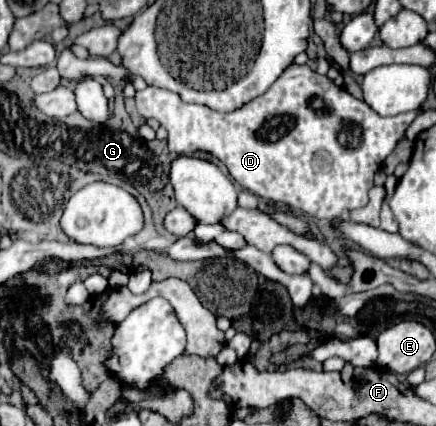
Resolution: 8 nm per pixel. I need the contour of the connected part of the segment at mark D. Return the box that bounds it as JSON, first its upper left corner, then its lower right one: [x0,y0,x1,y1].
[135,63,419,219]

